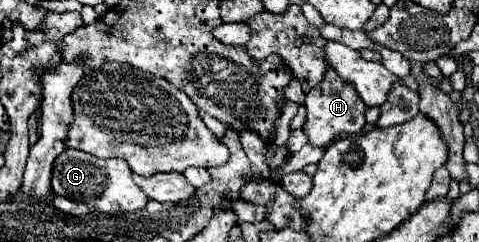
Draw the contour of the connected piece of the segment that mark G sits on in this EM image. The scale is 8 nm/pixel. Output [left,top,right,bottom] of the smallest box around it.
[52,149,150,215]

